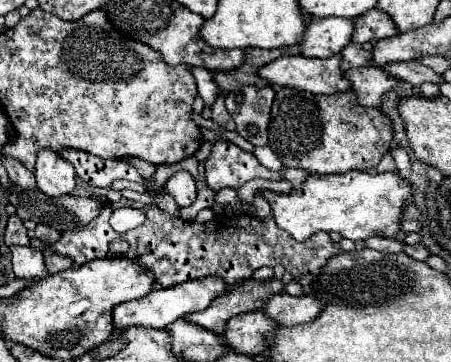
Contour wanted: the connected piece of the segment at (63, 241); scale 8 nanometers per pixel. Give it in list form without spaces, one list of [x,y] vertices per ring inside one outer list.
[[[109,204],[99,212],[99,216],[93,222],[89,222],[79,230],[63,232],[55,244],[45,246],[41,240],[33,238],[31,246],[39,250],[51,248],[57,254],[69,256],[77,266],[83,266],[95,258],[109,258],[109,242],[115,238],[121,238],[121,234],[117,234],[109,226],[111,212],[113,212],[113,206]]]

